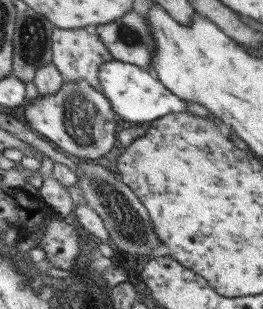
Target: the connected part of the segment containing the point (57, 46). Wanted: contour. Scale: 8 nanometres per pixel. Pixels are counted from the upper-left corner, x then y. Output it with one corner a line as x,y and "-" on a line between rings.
53,28
51,60
61,72
64,82
82,79
100,91
98,65
112,59
98,36
91,31

